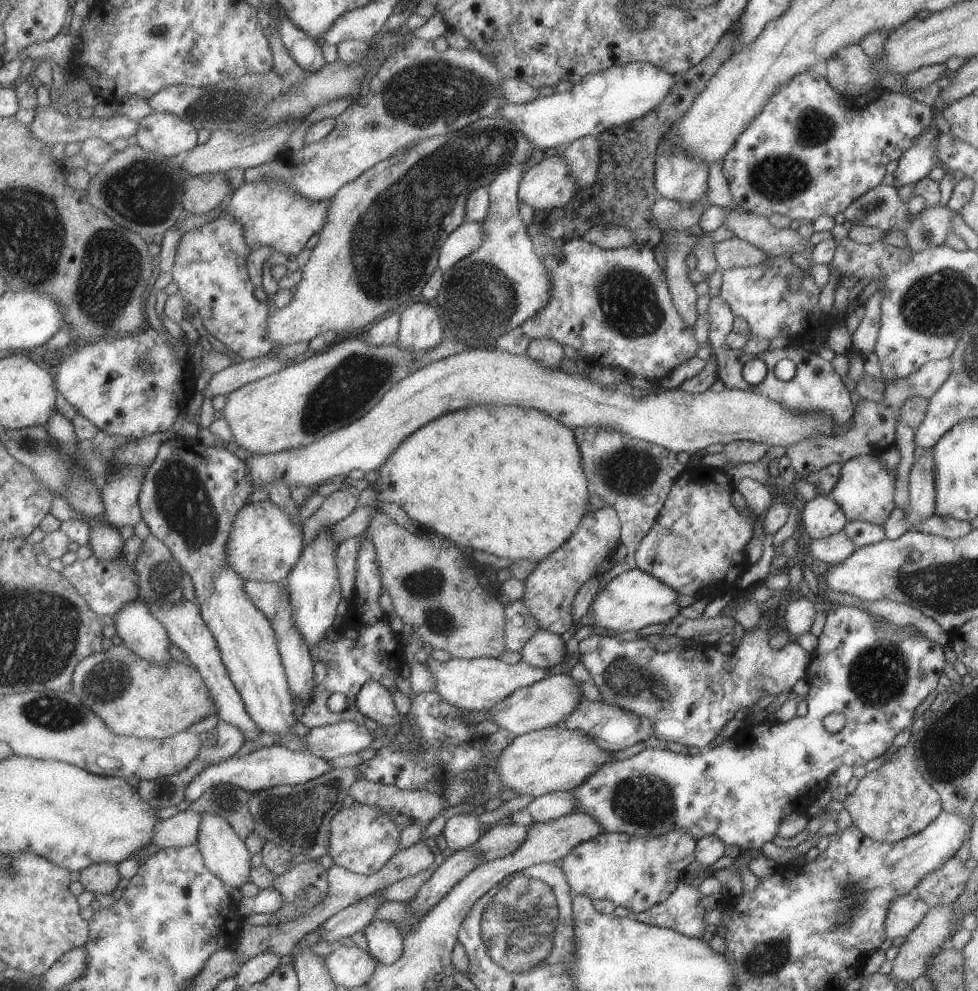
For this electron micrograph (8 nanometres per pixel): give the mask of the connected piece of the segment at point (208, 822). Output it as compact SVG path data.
M214 810L204 813L199 843L206 857L208 868L215 872L216 876L220 876L229 887L241 888L244 884L251 882L254 854L250 852L246 840L240 836L239 832L236 832L234 826L224 816L220 816Z

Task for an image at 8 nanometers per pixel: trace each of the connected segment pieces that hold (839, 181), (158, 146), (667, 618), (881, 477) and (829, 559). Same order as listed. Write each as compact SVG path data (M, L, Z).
M809 69L806 72L798 73L795 77L786 85L786 88L777 91L767 102L766 106L762 108L758 115L747 125L744 131L742 131L734 146L728 150L728 154L724 156L723 172L726 176L726 180L729 184L730 194L732 198L736 200L736 204L742 208L742 211L751 212L760 216L769 217L772 214L782 214L782 216L788 216L791 221L798 220L798 222L809 223L814 222L819 216L836 216L836 213L843 213L854 200L860 198L868 190L872 190L875 186L878 186L884 180L886 176L886 166L892 160L899 160L901 156L904 156L904 152L908 148L912 148L912 142L928 128L932 126L934 122L934 109L914 98L910 98L909 95L904 93L895 93L883 88L875 88L868 94L857 97L845 97L838 94L837 90L834 90L826 77L822 74L818 74L813 69Z
M154 111L152 116L140 121L138 142L150 152L161 152L168 158L176 158L198 148L199 128L182 120L177 114Z
M637 566L628 572L613 578L597 594L591 606L591 620L594 620L595 631L618 634L628 630L640 630L646 626L656 624L671 624L674 626L675 618L682 608L678 604L678 594L662 580L640 570Z
M879 452L854 456L842 465L840 478L828 497L835 500L849 521L864 521L882 526L895 507L896 469L888 470L880 462Z
M837 532L824 539L812 539L806 554L814 560L824 560L826 565L843 562L855 550L854 542L846 536L846 532Z

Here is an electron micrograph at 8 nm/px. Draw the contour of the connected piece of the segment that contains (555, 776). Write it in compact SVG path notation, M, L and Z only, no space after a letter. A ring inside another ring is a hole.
M560 726L517 736L499 756L496 770L500 772L504 784L518 794L535 797L558 791L575 791L604 764L618 760L614 752L600 748L590 734Z

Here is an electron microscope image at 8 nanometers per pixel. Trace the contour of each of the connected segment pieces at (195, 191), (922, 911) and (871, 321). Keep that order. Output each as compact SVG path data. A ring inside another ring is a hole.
M228 173L191 176L186 180L186 192L184 192L186 212L197 215L211 213L236 191Z
M914 890L910 894L894 898L884 918L887 936L891 939L905 938L922 922L929 910L929 904L926 904Z
M877 290L870 296L865 306L865 313L860 321L858 330L852 335L853 350L860 354L870 354L875 352L875 346L878 340L880 324L880 302L884 298L884 292Z

